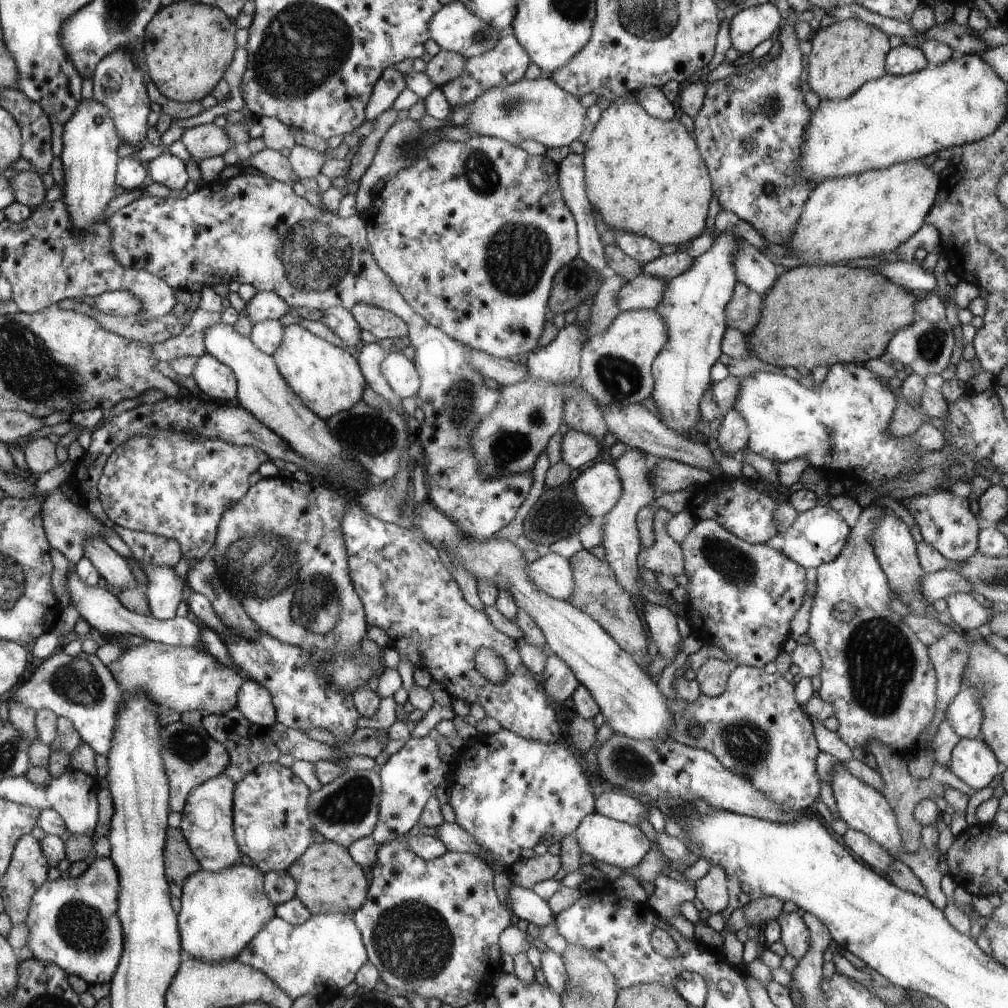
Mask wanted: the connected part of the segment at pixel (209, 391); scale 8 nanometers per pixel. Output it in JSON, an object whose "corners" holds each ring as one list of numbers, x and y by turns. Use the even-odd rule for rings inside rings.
{"corners":[[208,353,199,358,191,377,208,400,226,404,237,396,237,377,233,369]]}

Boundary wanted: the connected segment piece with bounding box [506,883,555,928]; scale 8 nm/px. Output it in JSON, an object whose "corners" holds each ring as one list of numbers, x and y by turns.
{"corners":[[512,883,506,894,507,908,510,909,518,918,532,922,536,926,546,926,554,919,554,912,549,907,548,901,544,901,532,889]]}

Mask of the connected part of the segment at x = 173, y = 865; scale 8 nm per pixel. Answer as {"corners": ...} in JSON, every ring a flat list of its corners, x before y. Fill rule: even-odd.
{"corners":[[168,828,168,842,164,850,165,876,170,883,182,886,185,880,201,870,201,861,189,847,180,828]]}

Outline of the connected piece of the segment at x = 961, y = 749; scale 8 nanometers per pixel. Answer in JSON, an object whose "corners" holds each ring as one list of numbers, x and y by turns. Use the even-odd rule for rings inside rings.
{"corners":[[980,738,960,739,951,752,949,769,962,782,982,790,997,780,1002,767,988,743]]}

